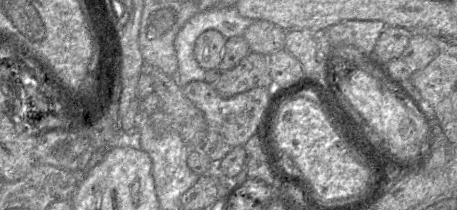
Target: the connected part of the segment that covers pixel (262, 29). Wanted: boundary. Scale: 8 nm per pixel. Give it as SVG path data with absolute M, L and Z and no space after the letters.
M255 20L245 31L243 37L251 52L269 56L285 48L287 31L266 21Z

